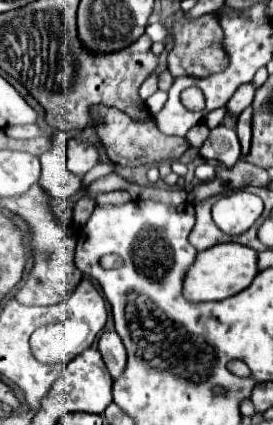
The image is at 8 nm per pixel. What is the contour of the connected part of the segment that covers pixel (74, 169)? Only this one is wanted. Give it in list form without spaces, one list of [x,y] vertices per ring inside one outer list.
[[[70,138],[66,168],[72,174],[84,178],[84,174],[90,172],[96,164],[100,164],[100,160],[102,160],[102,154],[96,148],[96,144],[92,144],[92,142],[80,142],[76,138]]]

